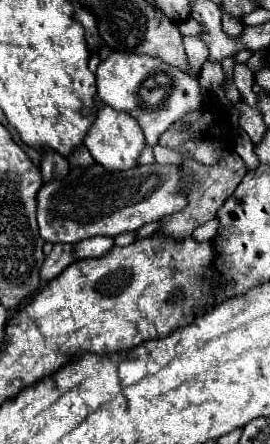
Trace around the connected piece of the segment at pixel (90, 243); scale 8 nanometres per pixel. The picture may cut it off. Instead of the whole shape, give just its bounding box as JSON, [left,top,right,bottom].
[76,237,114,259]

